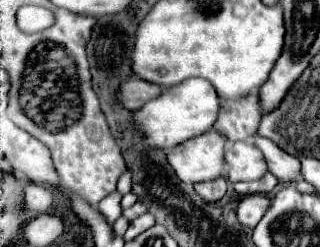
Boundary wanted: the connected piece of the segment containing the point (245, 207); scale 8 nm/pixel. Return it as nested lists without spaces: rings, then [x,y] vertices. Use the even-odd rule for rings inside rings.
[[[248,195],[240,201],[238,205],[238,221],[246,227],[256,227],[256,223],[260,223],[260,219],[264,217],[264,211],[268,209],[268,203],[272,199],[268,195]]]

